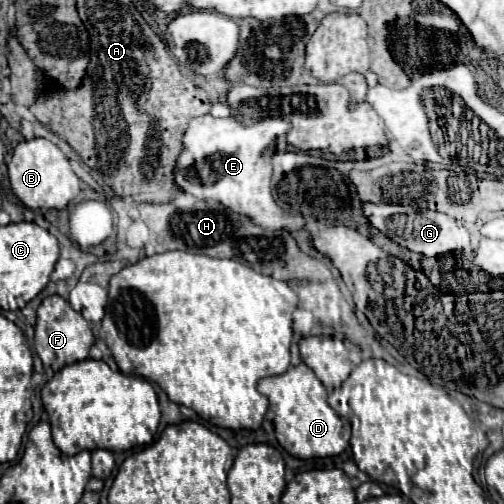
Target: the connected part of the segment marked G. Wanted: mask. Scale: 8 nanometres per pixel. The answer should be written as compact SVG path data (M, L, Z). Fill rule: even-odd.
M363 202L363 214L375 226L379 232L383 232L387 238L397 242L399 246L423 254L423 256L439 256L449 254L453 250L463 248L469 242L467 230L459 226L459 222L447 214L421 210L417 206L401 206L401 204L371 204Z

